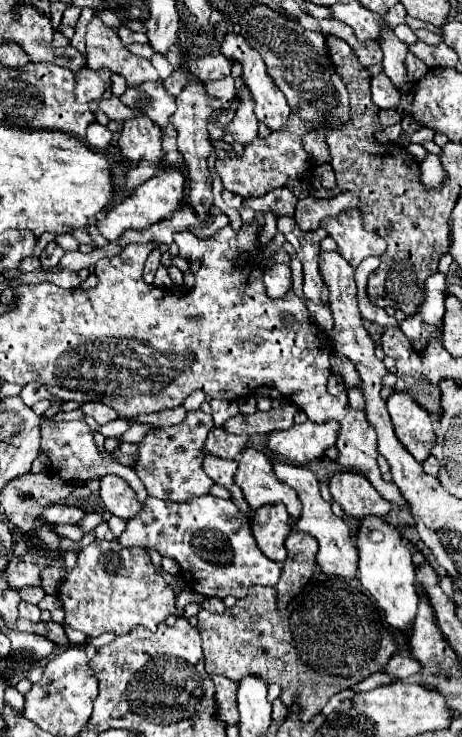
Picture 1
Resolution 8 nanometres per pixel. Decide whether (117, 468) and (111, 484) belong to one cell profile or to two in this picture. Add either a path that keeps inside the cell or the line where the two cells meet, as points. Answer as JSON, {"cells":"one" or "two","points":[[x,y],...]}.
{"cells":"two","points":[[99,481],[105,475],[118,475],[129,487],[133,488],[137,499],[142,504]]}

